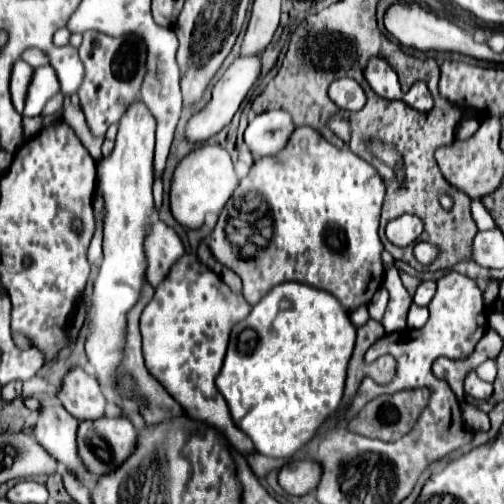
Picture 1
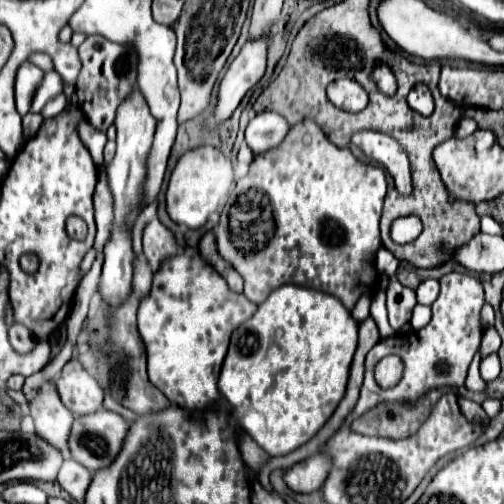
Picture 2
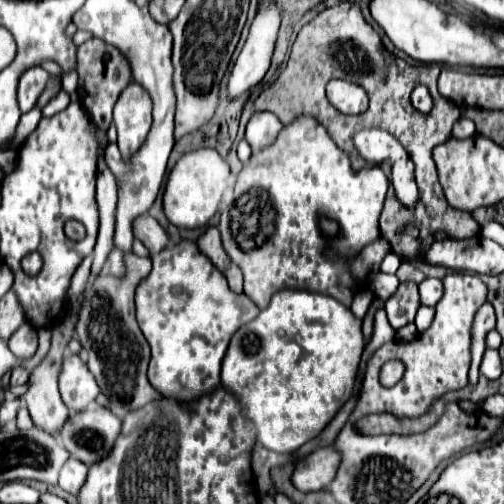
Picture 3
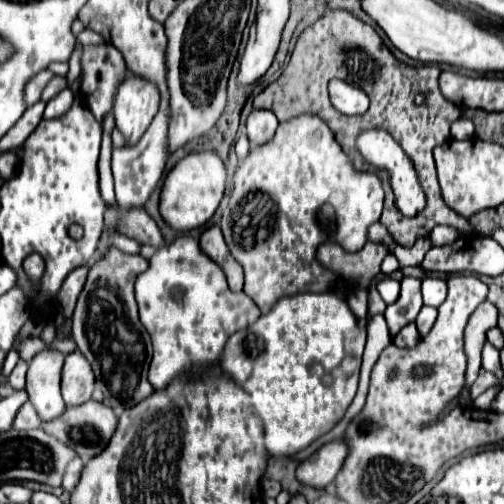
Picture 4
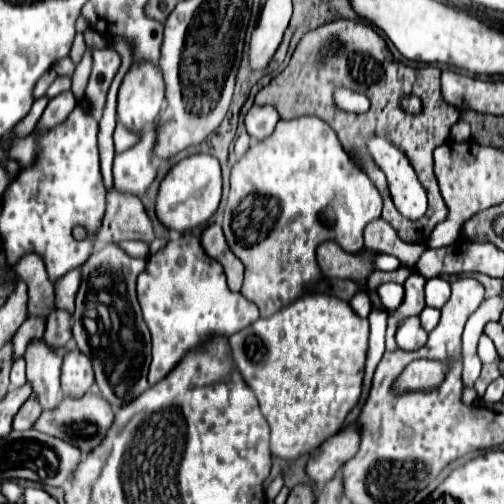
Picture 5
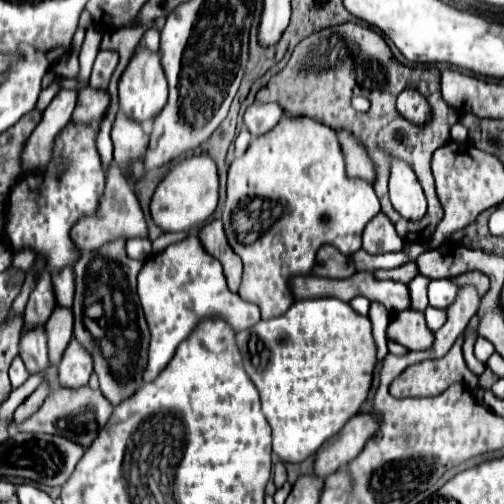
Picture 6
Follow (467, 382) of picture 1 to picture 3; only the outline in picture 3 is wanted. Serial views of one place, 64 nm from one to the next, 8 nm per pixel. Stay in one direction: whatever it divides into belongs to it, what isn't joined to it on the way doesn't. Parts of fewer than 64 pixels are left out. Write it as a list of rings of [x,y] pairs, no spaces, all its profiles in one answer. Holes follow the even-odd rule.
[[[484,302],[482,308],[476,312],[472,325],[472,343],[471,343],[471,364],[468,372],[468,381],[470,384],[478,382],[478,368],[480,368],[480,360],[482,354],[486,350],[486,334],[490,328],[496,326],[496,316],[494,316],[494,308],[490,302]]]

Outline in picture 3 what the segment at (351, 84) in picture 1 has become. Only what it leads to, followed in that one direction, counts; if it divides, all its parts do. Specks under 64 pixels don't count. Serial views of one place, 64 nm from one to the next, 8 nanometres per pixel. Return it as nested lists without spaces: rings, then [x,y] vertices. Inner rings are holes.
[[[346,80],[328,82],[328,100],[334,108],[348,114],[360,114],[368,108],[368,94],[364,88]]]

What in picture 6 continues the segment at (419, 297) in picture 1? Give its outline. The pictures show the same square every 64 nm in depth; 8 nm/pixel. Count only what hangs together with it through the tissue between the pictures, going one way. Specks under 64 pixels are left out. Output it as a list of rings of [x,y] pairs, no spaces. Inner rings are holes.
[[[432,280],[428,288],[430,306],[448,308],[448,304],[456,300],[456,292],[458,292],[458,286],[452,280]]]

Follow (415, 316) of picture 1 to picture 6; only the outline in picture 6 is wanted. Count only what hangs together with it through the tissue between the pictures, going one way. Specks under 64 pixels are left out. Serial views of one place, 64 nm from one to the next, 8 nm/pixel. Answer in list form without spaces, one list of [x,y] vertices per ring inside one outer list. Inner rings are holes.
[[[428,306],[426,310],[424,310],[424,314],[426,314],[426,324],[428,324],[428,328],[430,330],[440,330],[442,326],[444,326],[444,320],[446,320],[446,310],[440,310],[440,308],[432,308],[432,306]]]

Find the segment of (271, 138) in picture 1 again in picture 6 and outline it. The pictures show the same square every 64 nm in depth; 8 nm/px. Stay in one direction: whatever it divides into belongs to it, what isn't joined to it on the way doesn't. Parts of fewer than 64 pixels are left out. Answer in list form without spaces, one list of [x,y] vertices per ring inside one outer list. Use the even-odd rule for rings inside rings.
[[[274,102],[270,104],[250,104],[244,112],[244,124],[248,126],[252,136],[262,136],[268,130],[276,126],[276,122],[282,118],[282,108]]]

